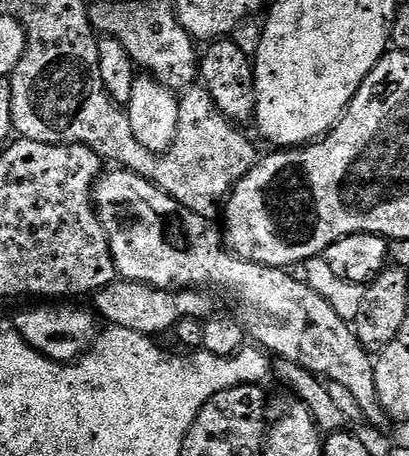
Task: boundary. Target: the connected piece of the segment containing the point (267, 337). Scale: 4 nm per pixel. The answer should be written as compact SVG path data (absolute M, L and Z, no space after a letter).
M114 168L103 173L94 187L94 208L102 221L104 232L112 252L114 267L118 269L118 278L127 282L143 282L149 286L158 286L162 290L175 288L213 288L223 290L228 297L234 298L238 305L237 313L246 327L247 335L261 349L269 352L275 359L310 370L327 383L341 384L352 392L353 398L360 404L362 417L368 423L378 426L387 421L380 400L376 396L376 372L371 351L360 344L354 334L351 323L338 315L338 310L322 294L317 294L306 282L293 278L289 269L280 266L261 266L243 258L237 258L226 249L223 239L213 230L207 219L196 216L184 208L172 196L168 196L159 186L134 174L125 168Z

